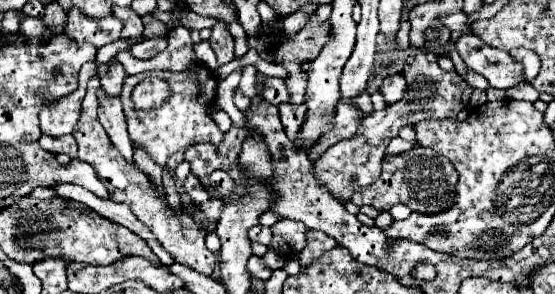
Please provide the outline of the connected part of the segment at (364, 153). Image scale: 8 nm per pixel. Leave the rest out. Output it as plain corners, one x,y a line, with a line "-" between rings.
411,51
403,69
403,77
407,81
405,97
393,105
387,105
383,111
375,111
363,119
359,131
349,141
339,141
331,145
323,157
315,161
315,177
317,181
341,203
351,201
351,195
359,187
367,187
375,183
381,175
381,161
385,155
385,147
391,137
397,137
401,127
415,125
419,121
455,117
459,111
467,109
473,89
467,81
455,71
447,73
437,65
437,55
431,51

